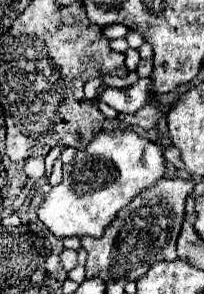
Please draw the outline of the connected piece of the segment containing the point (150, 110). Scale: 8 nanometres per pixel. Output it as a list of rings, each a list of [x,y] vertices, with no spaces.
[[[147,103],[143,109],[139,109],[139,111],[133,113],[133,115],[123,115],[123,113],[117,115],[117,119],[119,119],[121,123],[137,125],[137,127],[143,127],[143,129],[155,127],[161,117],[165,117],[165,113],[159,109],[159,105],[153,105],[153,103]]]

